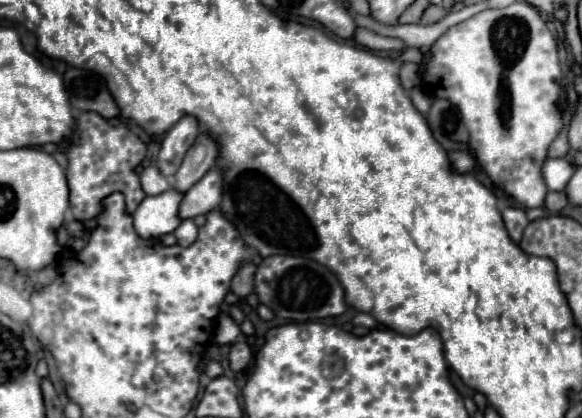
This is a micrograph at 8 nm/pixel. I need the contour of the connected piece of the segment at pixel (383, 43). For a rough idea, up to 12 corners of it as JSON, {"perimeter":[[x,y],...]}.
{"perimeter":[[370,32],[370,50],[402,50],[406,44],[398,38]]}

